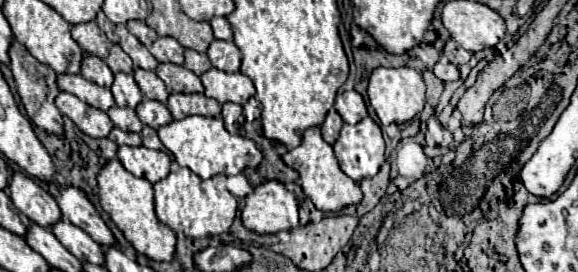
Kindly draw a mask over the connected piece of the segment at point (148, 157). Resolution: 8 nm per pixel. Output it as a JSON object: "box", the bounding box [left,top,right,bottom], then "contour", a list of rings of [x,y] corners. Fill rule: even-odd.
{"box":[118,146,170,184],"contour":[[[120,146],[118,160],[130,174],[152,184],[166,178],[170,172],[170,156],[162,150],[150,150],[146,146]]]}

